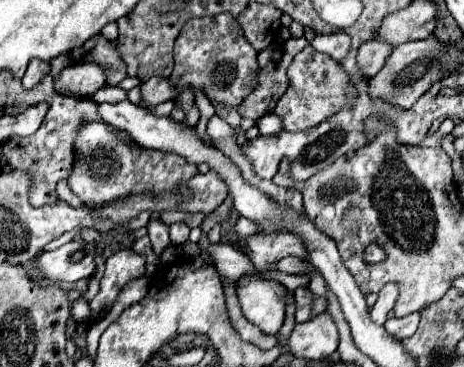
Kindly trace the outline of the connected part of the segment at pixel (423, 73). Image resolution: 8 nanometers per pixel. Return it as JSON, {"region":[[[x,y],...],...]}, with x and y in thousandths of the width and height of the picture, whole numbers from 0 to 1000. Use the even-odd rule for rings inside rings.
{"region":[[[927,95],[922,106],[909,112],[879,112],[871,123],[858,123],[845,134],[845,144],[836,150],[828,183],[802,210],[793,215],[793,259],[797,270],[828,270],[862,297],[879,297],[888,292],[905,259],[914,259],[944,215],[961,210],[961,199],[953,199],[953,188],[944,188],[944,144],[953,139],[948,112]]]}

